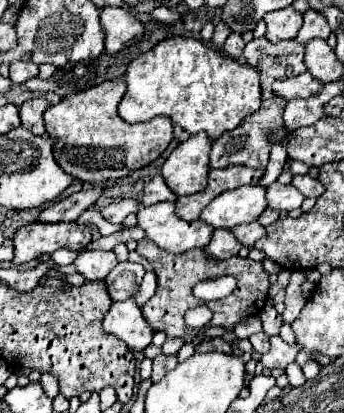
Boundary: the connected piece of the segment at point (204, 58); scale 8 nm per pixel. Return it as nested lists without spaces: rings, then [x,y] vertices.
[[[170,36],[158,42],[150,52],[140,54],[136,60],[132,60],[126,66],[124,80],[128,84],[128,90],[120,102],[120,118],[134,124],[148,122],[154,116],[168,116],[174,124],[182,126],[190,134],[208,132],[210,140],[216,140],[226,130],[234,130],[244,120],[244,116],[256,112],[262,102],[260,74],[254,68],[250,68],[248,64],[238,64],[238,60],[220,54],[200,40],[182,36]]]

